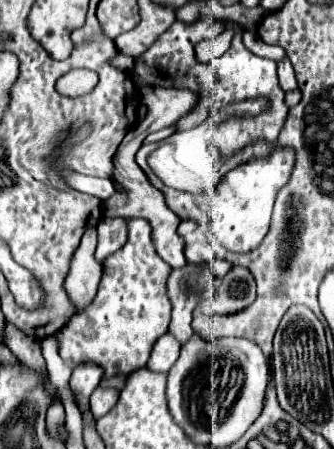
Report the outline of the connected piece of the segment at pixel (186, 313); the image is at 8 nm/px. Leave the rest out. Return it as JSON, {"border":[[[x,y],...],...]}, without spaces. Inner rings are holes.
{"border":[[[186,265],[182,269],[174,269],[168,277],[168,297],[172,301],[172,321],[168,333],[184,345],[192,337],[192,311],[204,297],[204,289],[200,287],[200,279],[206,277],[206,267],[202,265]]]}

